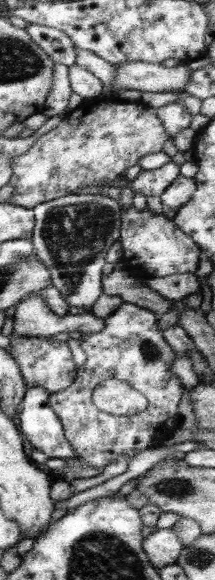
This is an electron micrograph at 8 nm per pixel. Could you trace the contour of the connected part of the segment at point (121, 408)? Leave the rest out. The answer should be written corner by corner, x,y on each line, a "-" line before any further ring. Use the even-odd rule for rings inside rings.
116,378
96,387
93,402
102,412
116,416
134,416
149,406
147,396
131,384

